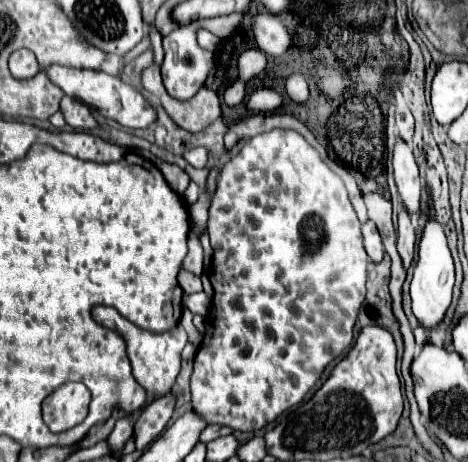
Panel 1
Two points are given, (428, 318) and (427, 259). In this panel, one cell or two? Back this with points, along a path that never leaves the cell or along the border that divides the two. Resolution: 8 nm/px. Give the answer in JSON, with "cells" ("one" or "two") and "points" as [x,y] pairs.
{"cells":"one","points":[[429,289]]}

